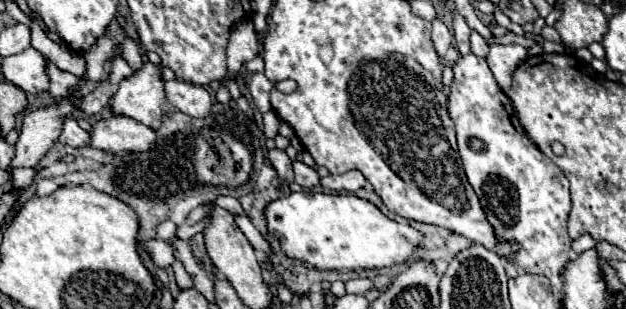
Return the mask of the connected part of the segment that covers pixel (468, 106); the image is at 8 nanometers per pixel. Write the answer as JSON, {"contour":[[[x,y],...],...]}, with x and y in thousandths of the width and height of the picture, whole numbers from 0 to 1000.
{"contour":[[[759,175],[736,181],[724,207],[724,233],[727,259],[717,304],[717,375],[730,414],[730,466],[740,518],[740,550],[759,628],[765,634],[768,667],[775,673],[781,725],[788,725],[788,744],[794,751],[794,777],[813,777],[829,790],[829,809],[819,816],[819,828],[810,828],[810,841],[842,887],[880,893],[896,880],[896,867],[903,867],[909,841],[912,809],[912,777],[906,764],[906,706],[912,673],[909,583],[903,583],[896,544],[890,544],[890,531],[883,531],[883,518],[877,518],[842,447],[835,408],[823,375],[816,324],[794,278],[775,188],[765,188]]]}

